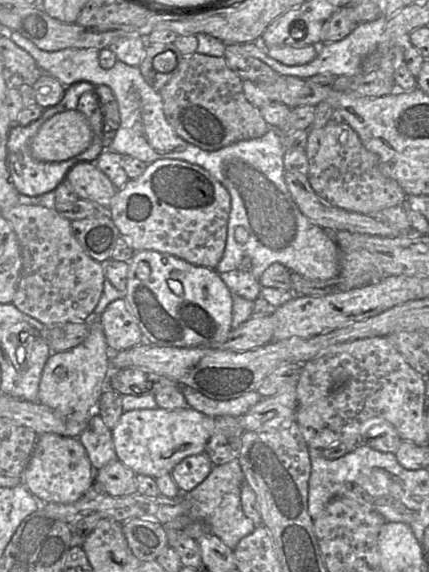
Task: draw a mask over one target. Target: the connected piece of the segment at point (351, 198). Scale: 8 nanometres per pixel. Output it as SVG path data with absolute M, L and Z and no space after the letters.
M346 123L327 124L309 129L305 153L308 159L308 181L318 196L331 205L360 214L370 214L385 208L404 205L407 195L398 182L383 175L379 169L378 156L367 150L358 134Z

